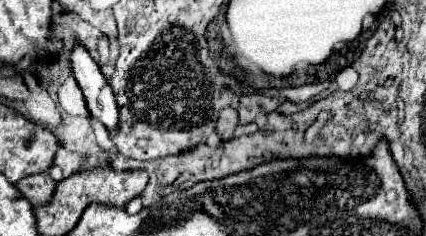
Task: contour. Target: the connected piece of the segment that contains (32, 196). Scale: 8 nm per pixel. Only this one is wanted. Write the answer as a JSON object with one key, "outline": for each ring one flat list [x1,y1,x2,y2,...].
{"outline":[[46,172,26,176,16,184,16,188,24,194,24,198,30,200,30,204,34,204,34,206,48,202,52,198,54,186,56,186,56,182]]}

